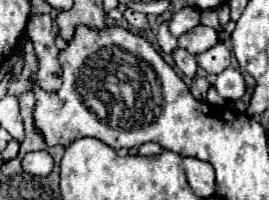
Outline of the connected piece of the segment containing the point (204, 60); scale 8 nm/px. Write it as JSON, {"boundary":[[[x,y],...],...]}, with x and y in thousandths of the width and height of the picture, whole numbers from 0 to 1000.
{"boundary":[[[803,215],[803,225],[781,235],[773,255],[736,265],[736,275],[729,275],[729,305],[736,305],[736,325],[743,325],[758,355],[810,375],[810,365],[825,365],[825,355],[862,315],[862,265],[840,245],[833,215]]]}

